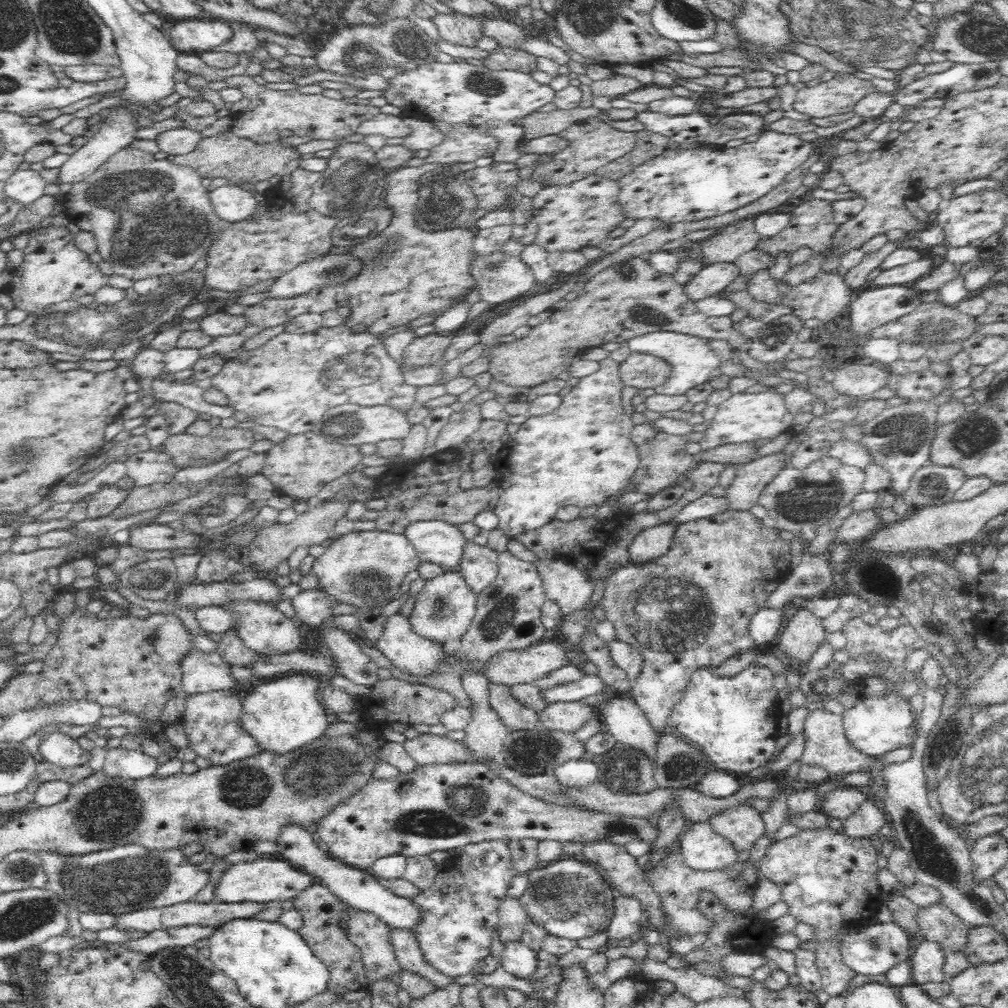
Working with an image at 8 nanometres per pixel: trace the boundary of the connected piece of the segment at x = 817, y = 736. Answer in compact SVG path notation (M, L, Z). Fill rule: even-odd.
M815 709L810 711L802 734L805 735L805 750L802 756L802 765L818 766L828 773L828 779L837 775L852 774L852 772L868 771L872 775L870 784L863 788L865 795L874 800L879 807L884 808L884 802L887 796L885 788L885 779L883 771L885 770L884 762L875 760L874 757L868 757L856 751L852 744L848 743L845 736L843 718L840 715L832 714L826 709Z

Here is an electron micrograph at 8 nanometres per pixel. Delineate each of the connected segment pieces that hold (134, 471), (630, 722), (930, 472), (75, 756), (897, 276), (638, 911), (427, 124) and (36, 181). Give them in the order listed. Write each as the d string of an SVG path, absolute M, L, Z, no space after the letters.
M152 450L131 454L124 462L127 475L136 487L169 482L180 468L168 461L167 454Z
M614 696L597 710L603 729L617 742L642 750L656 764L659 736L632 696Z
M928 462L915 472L904 494L912 509L940 506L952 501L967 479L959 468Z
M53 728L46 729L41 734L45 737L41 738L39 750L47 762L61 768L88 766L90 752L83 750L76 740Z
M924 253L921 260L895 267L882 273L867 286L881 288L884 286L909 286L928 275L934 268L933 255Z
M620 895L615 899L613 917L606 928L608 940L622 940L630 938L640 929L640 921L644 915L642 903L636 897Z
M402 115L401 119L409 126L410 134L403 140L402 145L413 152L433 149L444 142L444 134L436 129L431 121Z
M17 170L6 181L4 192L21 206L38 200L44 194L47 182L38 171Z

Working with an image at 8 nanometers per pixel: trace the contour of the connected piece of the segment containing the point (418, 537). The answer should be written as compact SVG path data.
M443 520L417 521L405 529L404 535L422 562L439 564L444 573L458 569L468 542L456 525Z

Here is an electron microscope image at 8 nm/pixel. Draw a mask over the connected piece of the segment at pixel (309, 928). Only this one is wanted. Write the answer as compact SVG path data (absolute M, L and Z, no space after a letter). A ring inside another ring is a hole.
M316 881L293 899L292 908L296 909L302 918L298 933L308 943L314 956L328 967L330 980L328 980L326 991L342 995L345 992L365 989L366 971L364 971L359 948L347 939L347 904L334 896L330 888Z

